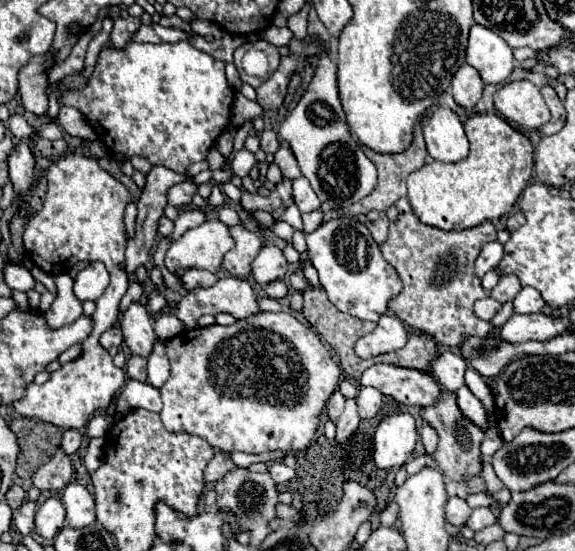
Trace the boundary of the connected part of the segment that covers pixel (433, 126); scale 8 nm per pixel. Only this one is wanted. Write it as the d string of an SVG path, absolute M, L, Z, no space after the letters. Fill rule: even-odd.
M440 106L424 126L424 140L428 154L440 162L460 162L468 156L468 138L462 122L448 108Z

